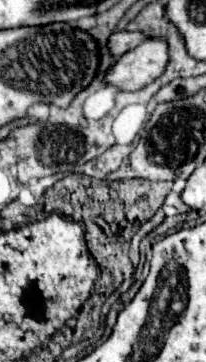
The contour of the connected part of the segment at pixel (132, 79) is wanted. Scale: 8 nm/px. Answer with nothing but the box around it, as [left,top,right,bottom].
[105,40,169,92]

